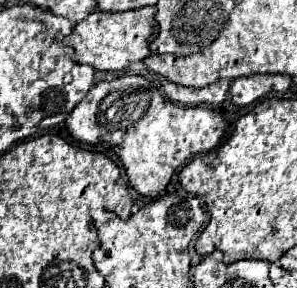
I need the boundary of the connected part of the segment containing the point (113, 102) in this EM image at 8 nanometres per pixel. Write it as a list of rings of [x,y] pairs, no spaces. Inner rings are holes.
[[[122,75],[96,83],[86,99],[68,115],[66,129],[80,143],[98,145],[102,141],[110,145],[116,157],[120,157],[130,185],[144,197],[156,197],[166,189],[178,167],[198,153],[212,151],[220,143],[226,121],[206,107],[176,105],[144,77]],[[102,91],[106,91],[104,97]]]

